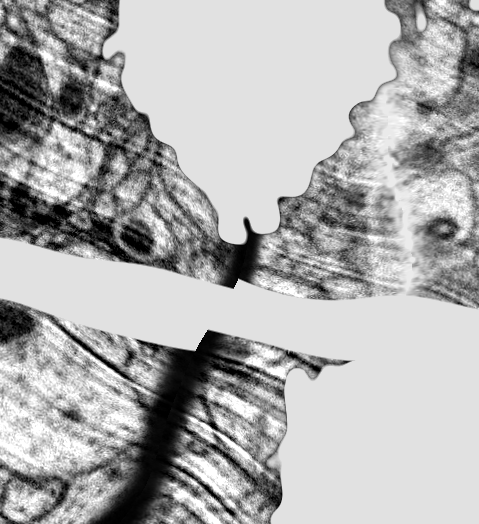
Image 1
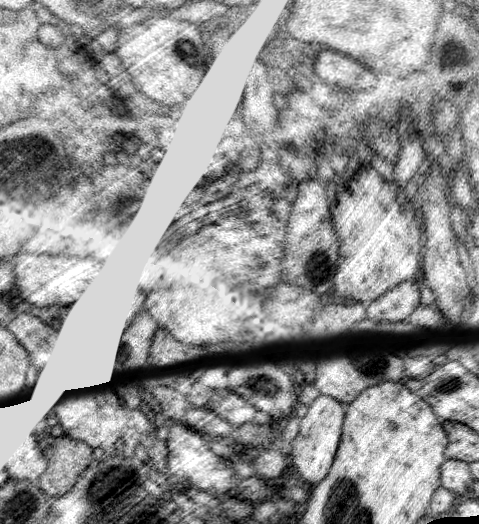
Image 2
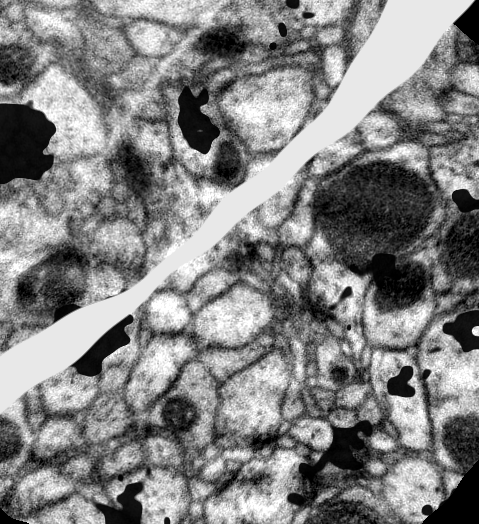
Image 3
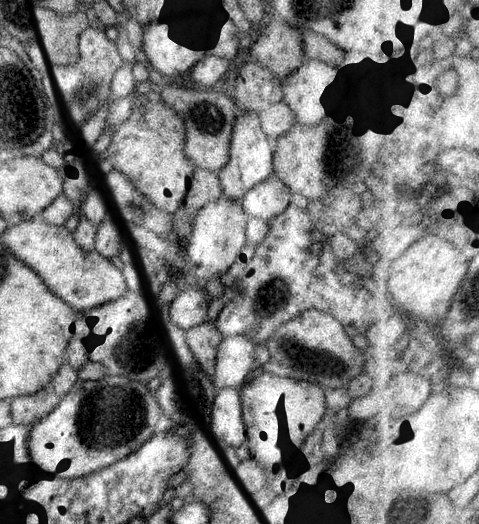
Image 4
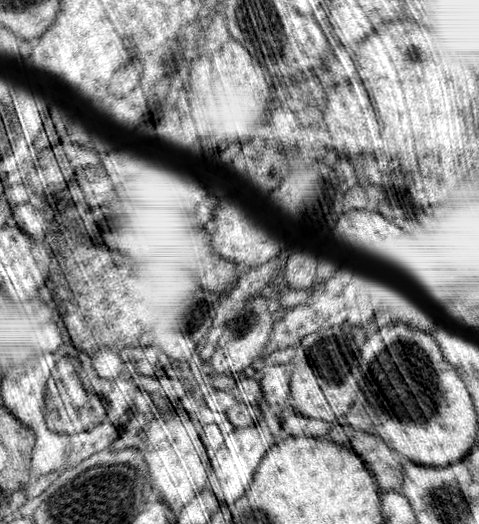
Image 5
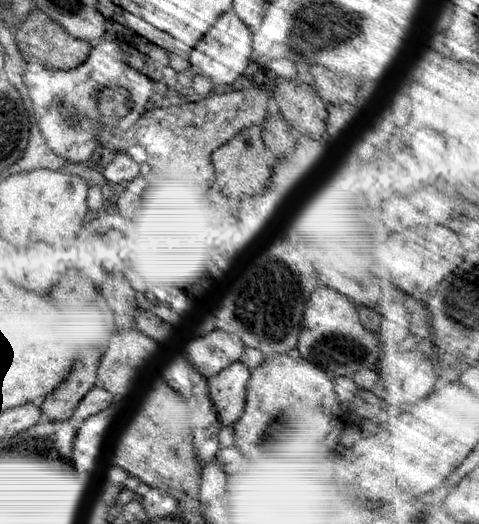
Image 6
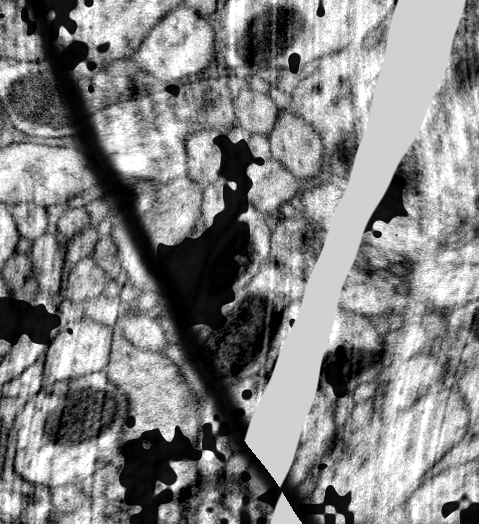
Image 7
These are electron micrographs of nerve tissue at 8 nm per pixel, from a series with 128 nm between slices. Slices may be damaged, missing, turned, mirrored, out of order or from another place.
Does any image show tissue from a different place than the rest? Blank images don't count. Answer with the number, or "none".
none

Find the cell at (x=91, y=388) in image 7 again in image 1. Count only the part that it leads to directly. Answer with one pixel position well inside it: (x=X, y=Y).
(x=91, y=496)

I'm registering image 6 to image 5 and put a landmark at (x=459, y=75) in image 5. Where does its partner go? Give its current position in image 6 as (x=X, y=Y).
(x=449, y=468)

